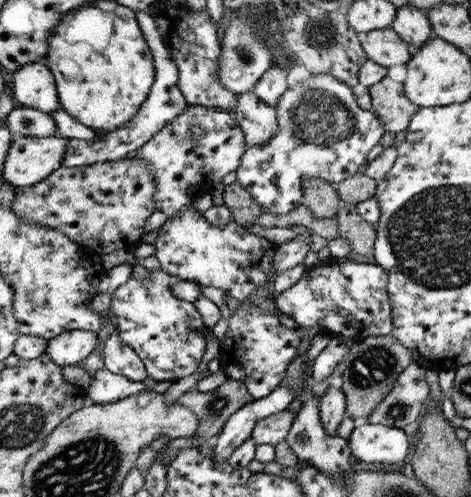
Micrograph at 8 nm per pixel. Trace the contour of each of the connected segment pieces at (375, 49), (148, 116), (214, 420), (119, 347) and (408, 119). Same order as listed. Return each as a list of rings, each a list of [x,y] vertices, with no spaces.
[[[391,27],[364,34],[362,44],[365,46],[365,53],[369,54],[369,60],[386,69],[406,65],[413,59],[406,41],[400,40],[400,36]]]
[[[142,10],[135,11],[137,21],[140,22],[141,32],[144,34],[146,43],[149,44],[153,61],[156,65],[156,82],[153,84],[152,90],[149,92],[149,98],[142,103],[141,110],[138,111],[135,118],[129,123],[124,124],[121,128],[113,132],[104,132],[99,138],[90,140],[68,140],[66,146],[66,154],[62,160],[61,166],[66,168],[74,168],[86,166],[98,162],[108,162],[110,160],[124,159],[131,156],[142,145],[150,142],[150,139],[166,127],[176,116],[182,115],[182,111],[190,105],[186,102],[186,96],[182,93],[181,86],[178,85],[178,70],[172,58],[169,56],[169,50],[165,48],[165,41],[157,32],[156,22],[151,14],[147,14]]]
[[[228,378],[214,391],[202,393],[192,389],[183,393],[177,400],[178,402],[182,402],[186,408],[190,408],[190,410],[197,415],[198,430],[196,430],[196,436],[194,436],[194,438],[169,439],[168,442],[166,442],[166,448],[160,450],[160,452],[156,452],[156,459],[162,459],[162,461],[165,462],[165,466],[171,464],[172,457],[176,457],[176,453],[178,453],[180,449],[186,449],[188,447],[197,449],[208,440],[214,440],[216,436],[220,434],[220,431],[224,429],[224,424],[226,424],[230,416],[248,403],[254,402],[254,396],[248,392],[246,385],[242,383],[242,381]]]
[[[117,325],[112,333],[102,341],[100,358],[104,360],[106,370],[122,375],[134,382],[142,381],[148,376],[145,364],[132,347],[122,343]]]
[[[386,76],[380,83],[370,86],[371,110],[385,124],[389,132],[399,133],[409,128],[420,107],[405,94],[405,85]]]

